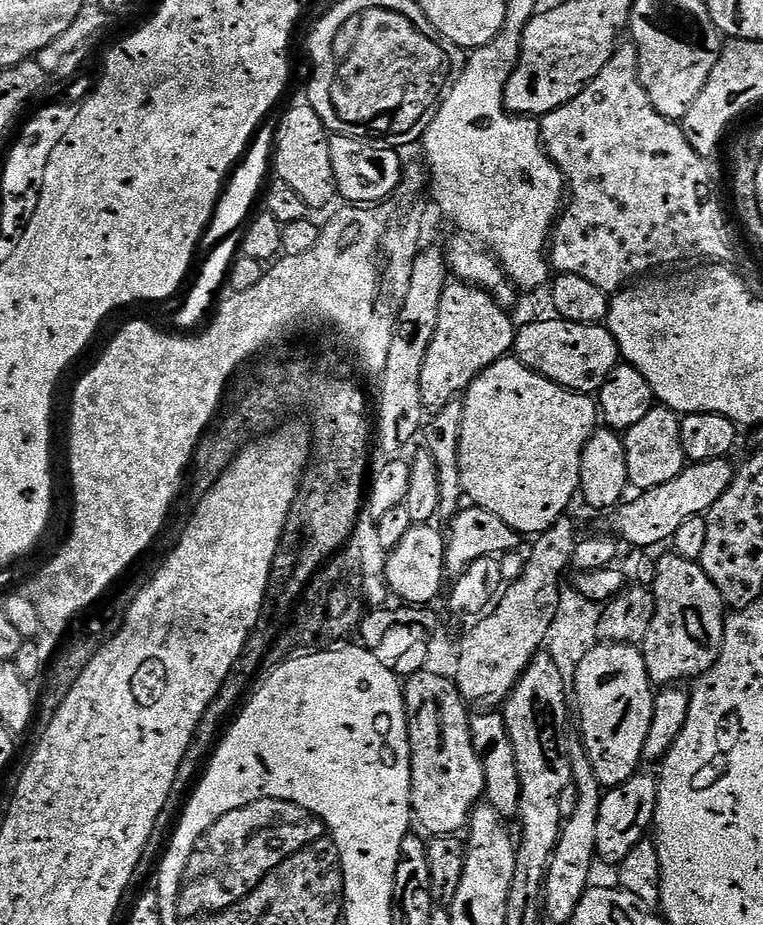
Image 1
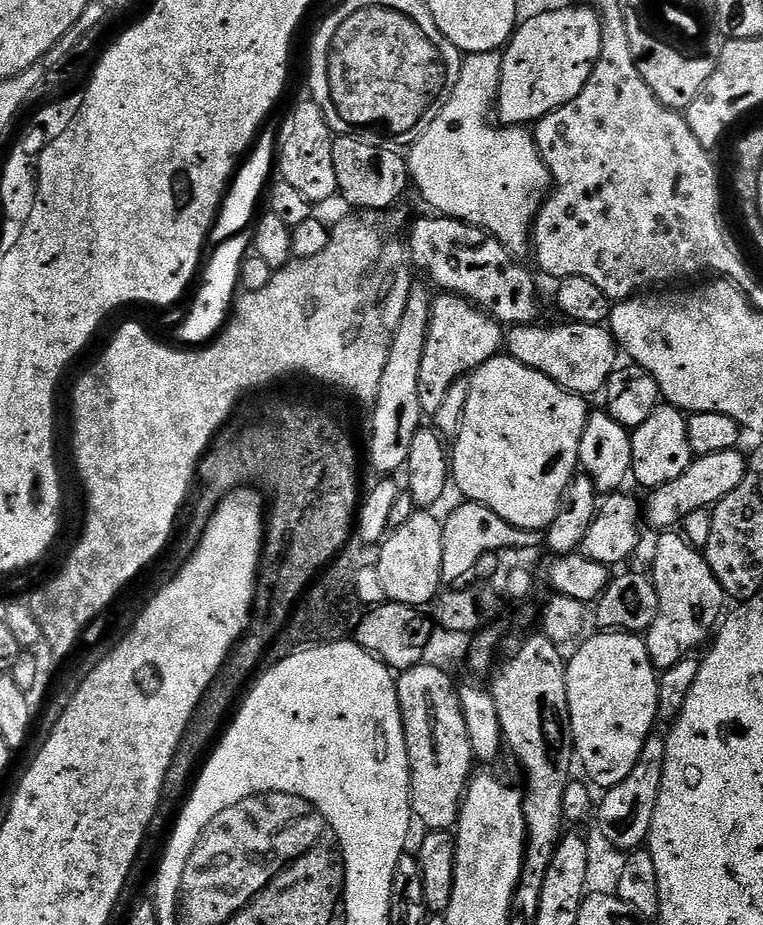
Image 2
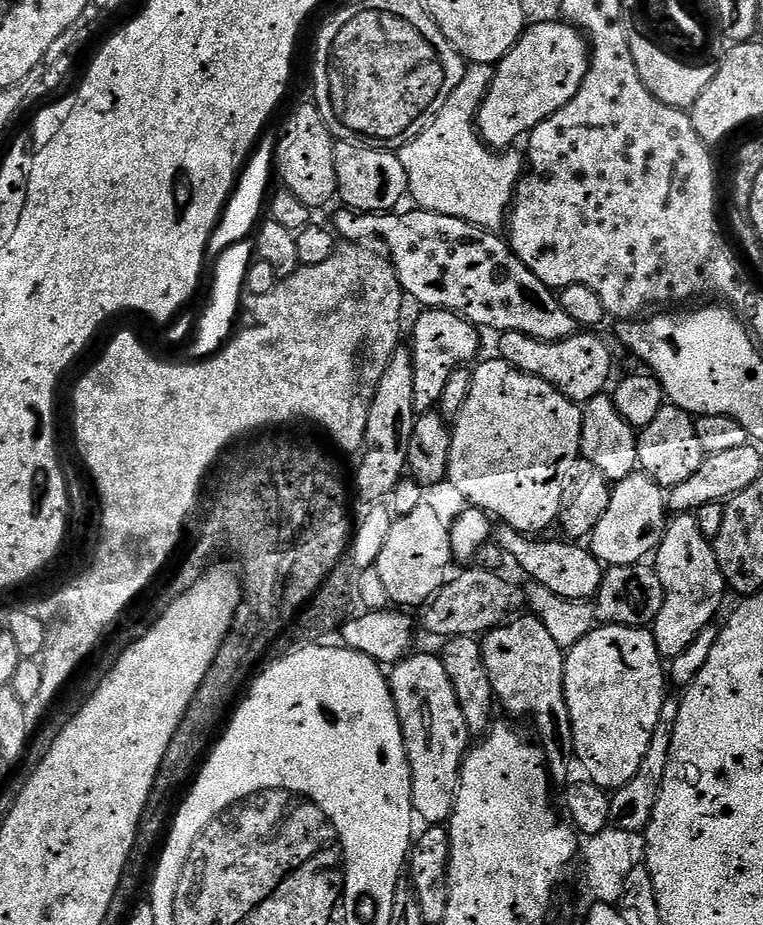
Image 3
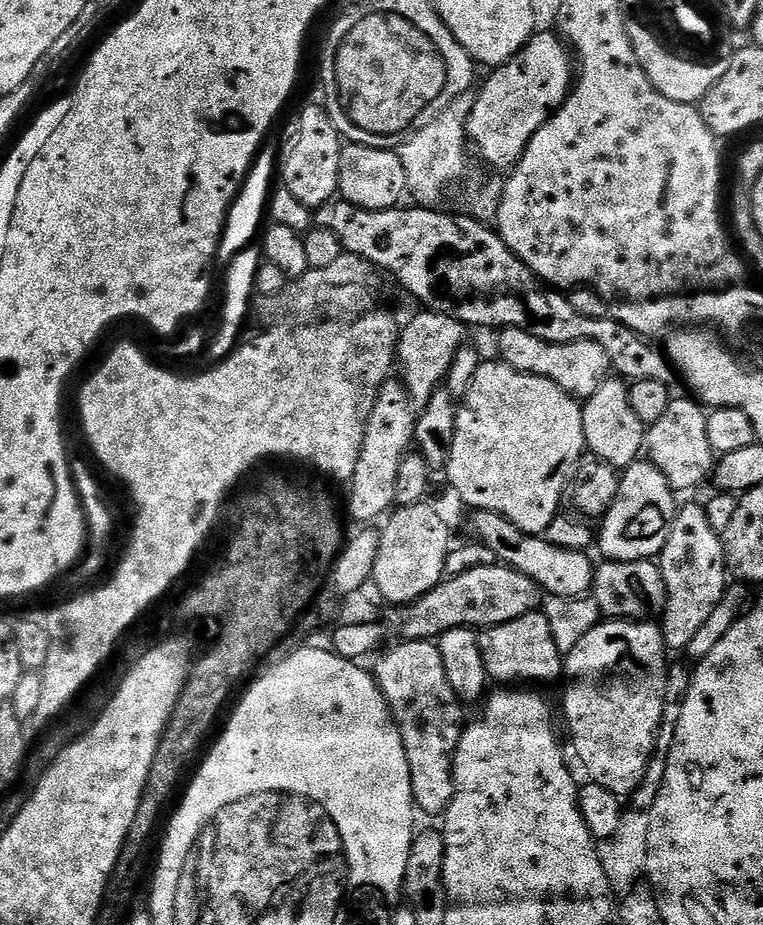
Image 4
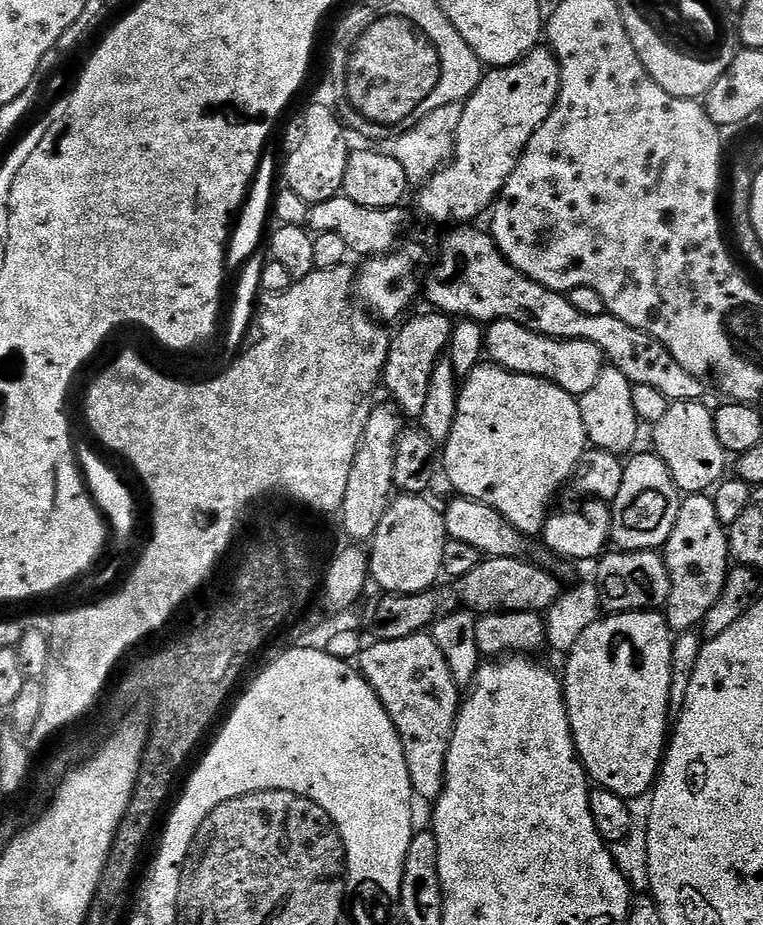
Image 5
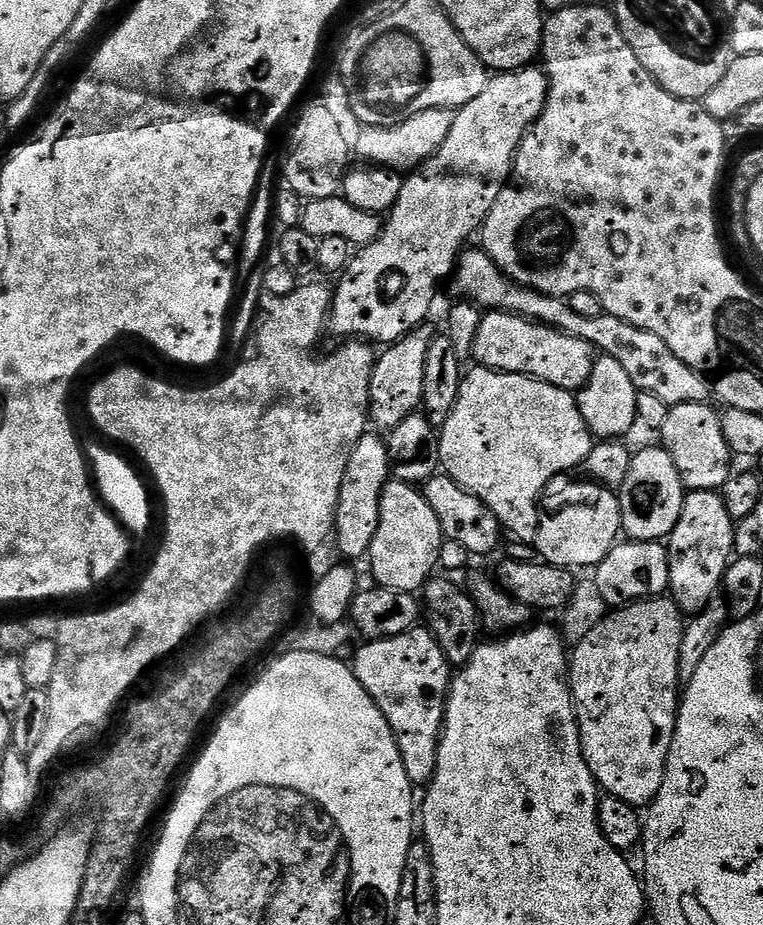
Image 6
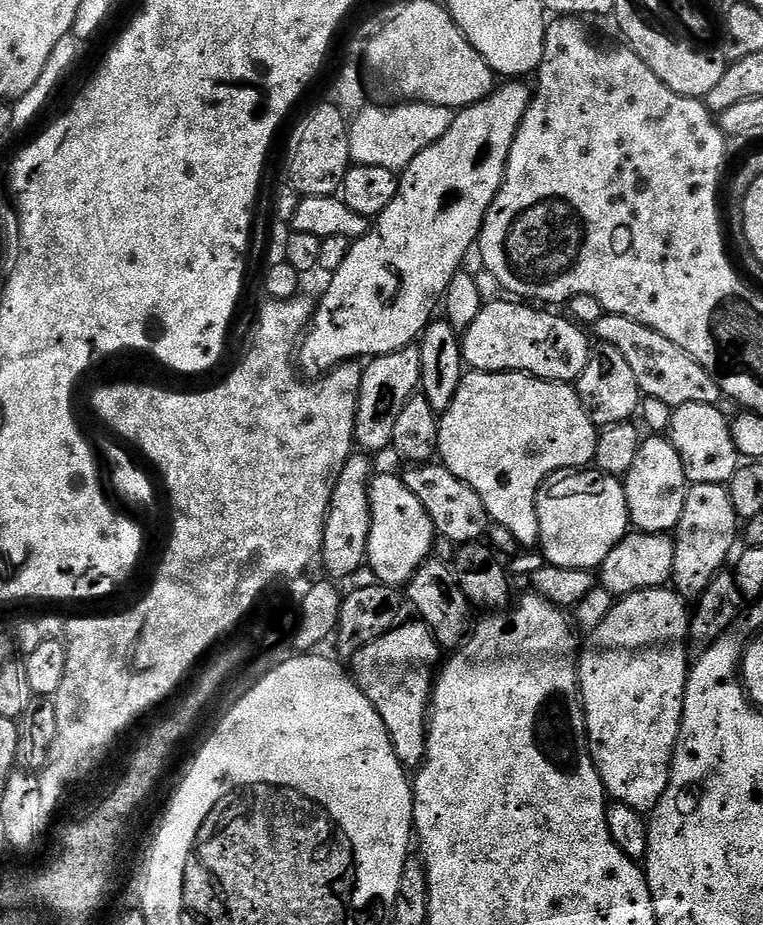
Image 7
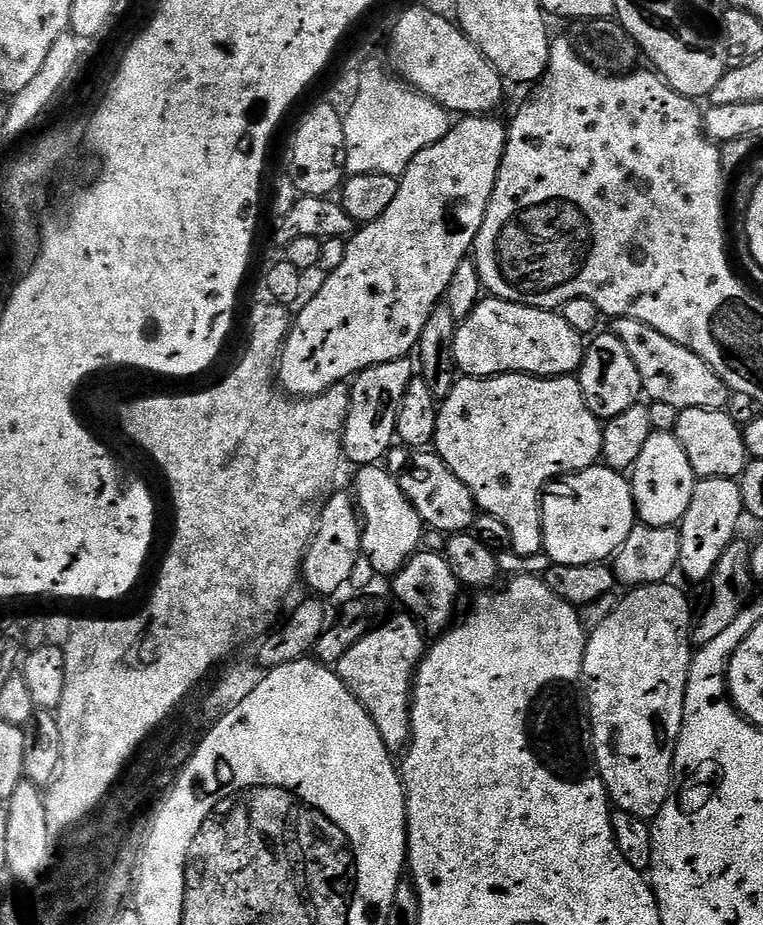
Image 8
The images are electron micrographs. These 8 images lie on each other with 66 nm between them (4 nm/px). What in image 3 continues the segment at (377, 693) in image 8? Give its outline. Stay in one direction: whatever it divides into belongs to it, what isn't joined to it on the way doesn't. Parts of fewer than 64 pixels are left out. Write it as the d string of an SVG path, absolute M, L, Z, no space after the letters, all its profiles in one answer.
M417 651L391 665L387 673L388 685L394 698L398 722L404 739L404 749L408 755L408 765L412 775L412 810L428 826L443 825L452 816L456 791L460 785L460 769L464 766L464 757L470 751L470 733L466 718L462 718L462 706L458 706L458 694L446 675L446 666L442 666L439 655Z

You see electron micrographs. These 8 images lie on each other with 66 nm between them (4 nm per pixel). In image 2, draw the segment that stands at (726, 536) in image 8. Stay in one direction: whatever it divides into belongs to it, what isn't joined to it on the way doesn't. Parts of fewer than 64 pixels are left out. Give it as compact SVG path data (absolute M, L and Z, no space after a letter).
M668 530L661 536L664 537L656 544L650 571L652 585L658 594L658 618L654 618L646 633L648 653L658 670L687 660L700 647L703 649L709 643L726 605L722 586L718 578L714 578L703 551L692 545L679 531Z

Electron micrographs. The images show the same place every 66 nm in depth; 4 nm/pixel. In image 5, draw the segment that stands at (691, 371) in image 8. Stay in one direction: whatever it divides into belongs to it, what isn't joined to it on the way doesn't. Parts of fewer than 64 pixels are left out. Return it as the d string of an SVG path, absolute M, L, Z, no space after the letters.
M456 226L444 236L440 244L440 253L436 256L436 265L428 272L424 284L422 280L422 292L428 295L428 300L437 312L447 314L452 318L463 318L465 320L478 320L487 326L493 320L509 320L518 322L518 326L526 326L526 330L534 330L543 336L549 336L555 340L581 340L582 342L594 342L598 350L602 350L605 361L611 367L622 370L626 378L632 384L651 386L658 390L669 402L690 402L691 400L703 401L705 381L698 376L692 376L682 366L678 366L674 354L662 346L650 334L642 330L634 330L634 326L626 326L622 318L614 318L608 312L595 316L594 314L582 314L575 306L570 306L567 295L563 292L550 290L544 284L534 282L526 274L522 274L510 263L498 250L498 246L492 240L487 231L479 232L473 226Z

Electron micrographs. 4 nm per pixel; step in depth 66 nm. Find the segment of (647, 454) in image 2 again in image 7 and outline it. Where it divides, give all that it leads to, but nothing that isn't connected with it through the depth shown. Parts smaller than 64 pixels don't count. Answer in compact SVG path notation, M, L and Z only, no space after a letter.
M690 402L672 410L666 439L674 446L674 450L678 450L678 458L682 458L682 470L686 470L689 485L727 485L741 466L742 457L734 446L732 425L729 417L724 417L722 409L714 404Z

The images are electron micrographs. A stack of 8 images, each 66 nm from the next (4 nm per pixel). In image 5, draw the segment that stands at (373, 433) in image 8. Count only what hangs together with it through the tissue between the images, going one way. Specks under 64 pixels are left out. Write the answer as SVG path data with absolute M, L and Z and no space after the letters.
M427 311L421 316L409 315L399 325L401 328L392 336L390 354L386 358L384 367L383 387L385 389L388 387L388 392L392 395L391 403L405 417L418 418L422 414L422 406L426 402L426 390L430 390L430 374L433 373L436 363L447 353L448 343L452 337L453 321L445 313Z

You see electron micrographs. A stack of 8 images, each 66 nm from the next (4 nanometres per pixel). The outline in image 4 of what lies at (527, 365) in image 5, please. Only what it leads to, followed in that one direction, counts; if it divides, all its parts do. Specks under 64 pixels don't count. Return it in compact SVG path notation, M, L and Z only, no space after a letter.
M501 328L499 359L510 365L514 370L525 372L538 378L546 378L554 382L566 394L570 394L577 401L583 402L602 386L602 382L609 379L610 365L606 350L598 346L598 342L579 340L565 344L547 344L542 338L534 338L534 334L526 334L526 330L517 328Z

